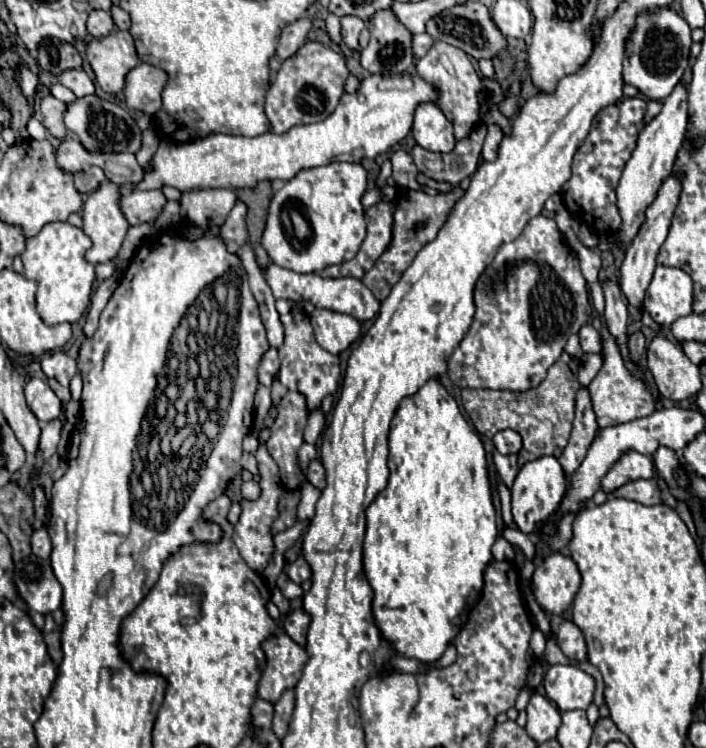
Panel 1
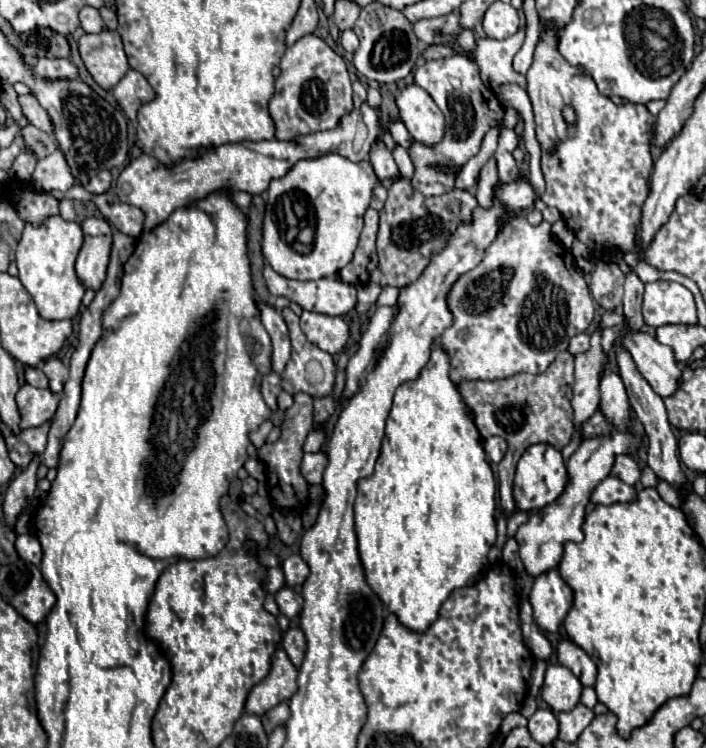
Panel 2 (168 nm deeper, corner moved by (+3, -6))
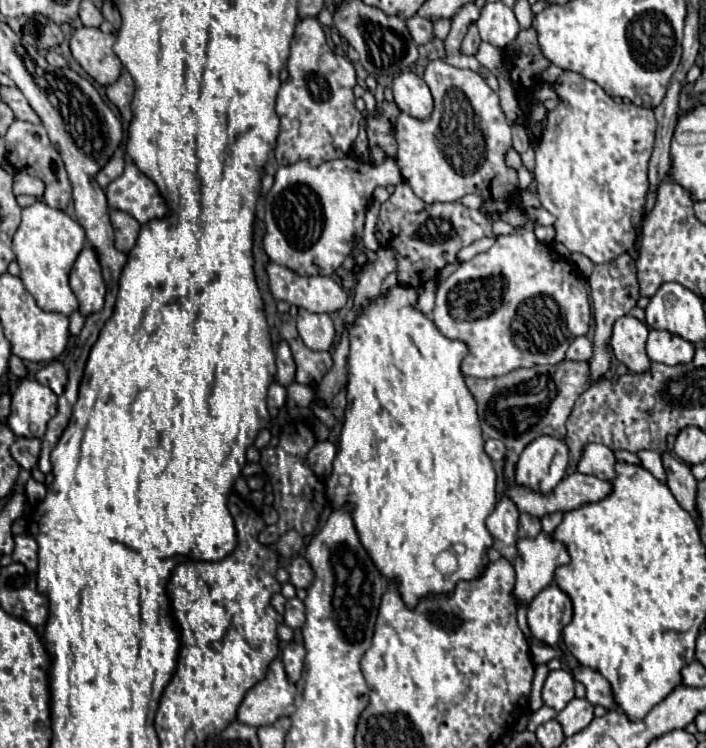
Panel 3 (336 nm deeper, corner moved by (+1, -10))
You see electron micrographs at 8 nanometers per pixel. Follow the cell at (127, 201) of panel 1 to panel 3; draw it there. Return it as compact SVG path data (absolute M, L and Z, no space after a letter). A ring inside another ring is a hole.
M110 210L110 222L114 228L114 244L120 252L128 254L130 248L134 248L138 232L140 232L140 224L126 212L118 212L118 210Z

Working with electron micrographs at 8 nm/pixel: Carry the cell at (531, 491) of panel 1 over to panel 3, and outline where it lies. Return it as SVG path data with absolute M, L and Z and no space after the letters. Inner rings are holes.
M538 436L532 440L516 464L516 482L526 484L534 492L552 492L564 478L570 452L564 440Z

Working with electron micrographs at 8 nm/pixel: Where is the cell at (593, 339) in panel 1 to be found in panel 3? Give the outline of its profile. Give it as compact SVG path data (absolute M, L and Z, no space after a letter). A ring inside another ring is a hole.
M586 336L576 338L570 348L566 350L566 360L574 362L588 362L592 358L592 342Z

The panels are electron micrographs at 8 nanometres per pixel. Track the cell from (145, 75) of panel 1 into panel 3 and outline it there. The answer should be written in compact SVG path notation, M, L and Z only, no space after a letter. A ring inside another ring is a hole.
M122 70L120 78L114 84L106 86L106 96L108 100L120 110L120 116L130 122L132 120L132 112L130 112L130 102L132 102L132 94L134 94L134 80L132 76Z

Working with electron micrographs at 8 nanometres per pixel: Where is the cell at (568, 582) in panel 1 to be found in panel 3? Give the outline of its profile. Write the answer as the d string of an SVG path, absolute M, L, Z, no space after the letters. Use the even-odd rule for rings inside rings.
M556 586L544 588L528 606L528 626L536 640L556 646L564 626L572 620L572 602Z

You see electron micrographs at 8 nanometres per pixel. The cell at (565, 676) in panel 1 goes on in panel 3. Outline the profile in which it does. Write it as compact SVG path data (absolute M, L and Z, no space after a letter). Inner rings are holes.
M552 670L542 686L542 700L546 706L560 712L574 698L574 678L566 670Z

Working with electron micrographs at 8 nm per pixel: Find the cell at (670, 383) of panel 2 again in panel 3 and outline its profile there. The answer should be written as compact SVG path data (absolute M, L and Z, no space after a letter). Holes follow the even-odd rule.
M622 316L614 322L610 334L612 354L630 368L630 372L646 372L650 358L646 356L648 326L634 316Z

